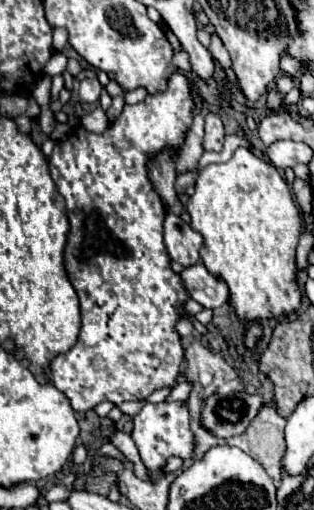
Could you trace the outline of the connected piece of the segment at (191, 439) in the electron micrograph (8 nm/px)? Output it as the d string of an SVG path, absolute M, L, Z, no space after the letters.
M145 403L143 409L133 415L133 431L131 437L139 449L141 461L147 469L159 469L167 463L169 457L191 459L195 451L195 435L191 431L191 415L185 403Z

